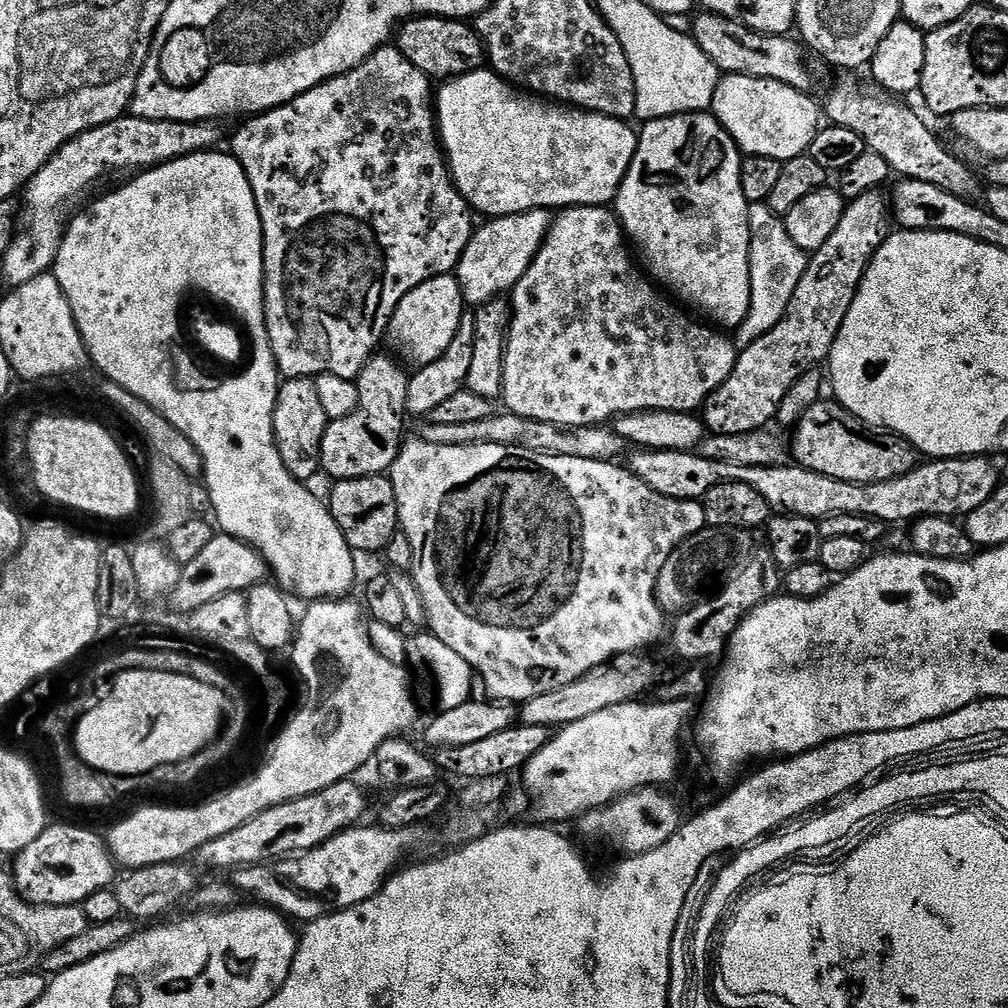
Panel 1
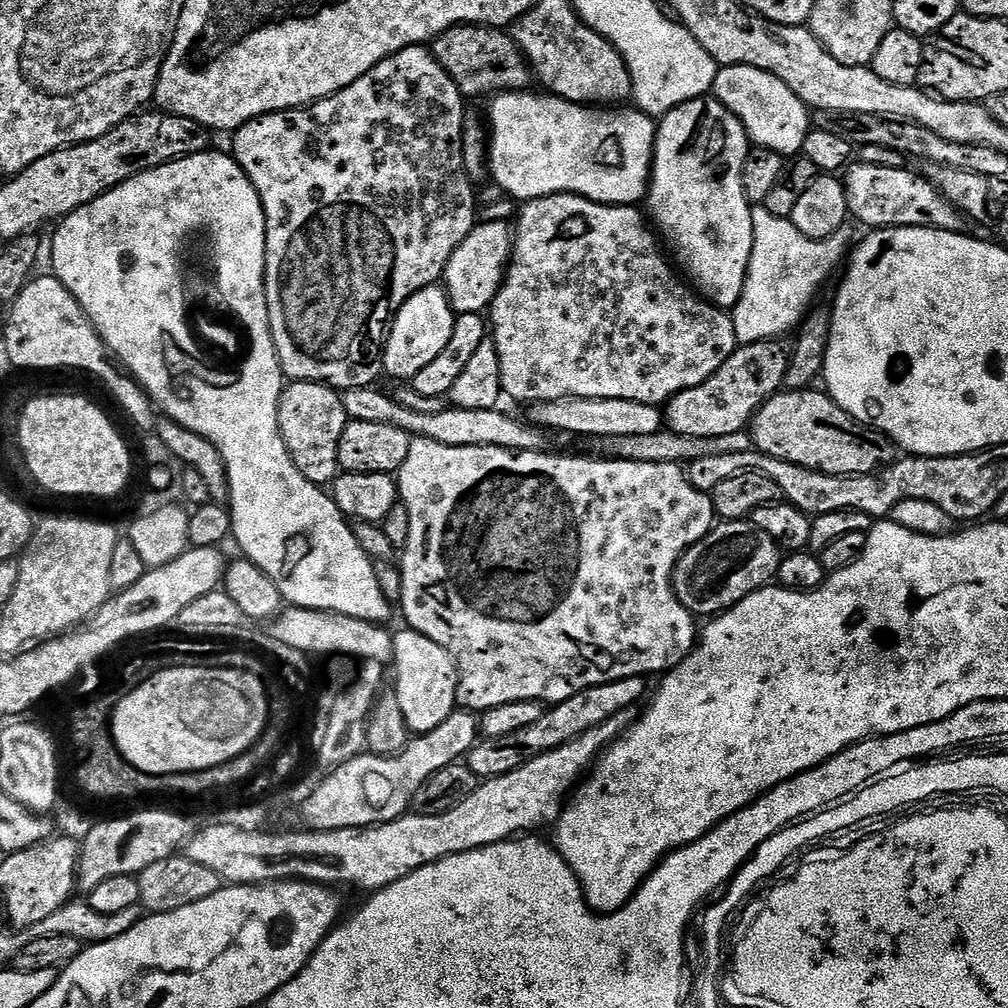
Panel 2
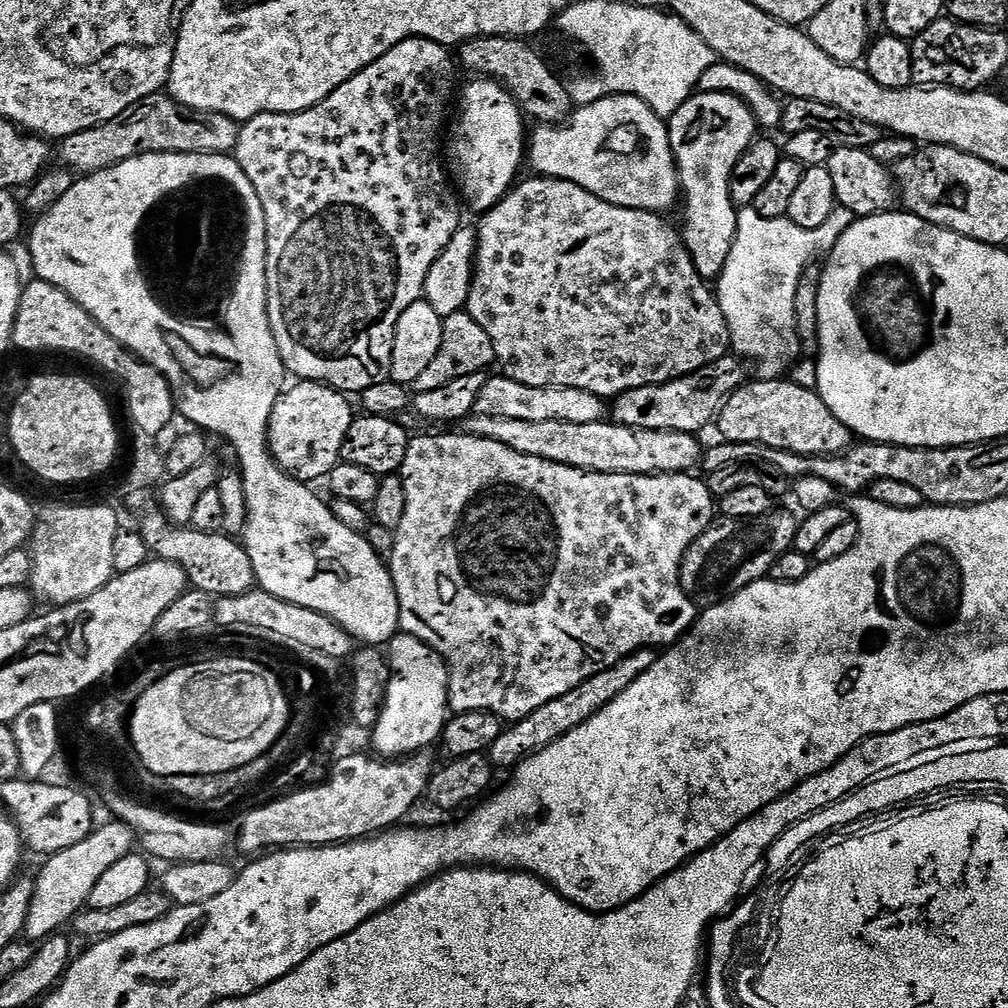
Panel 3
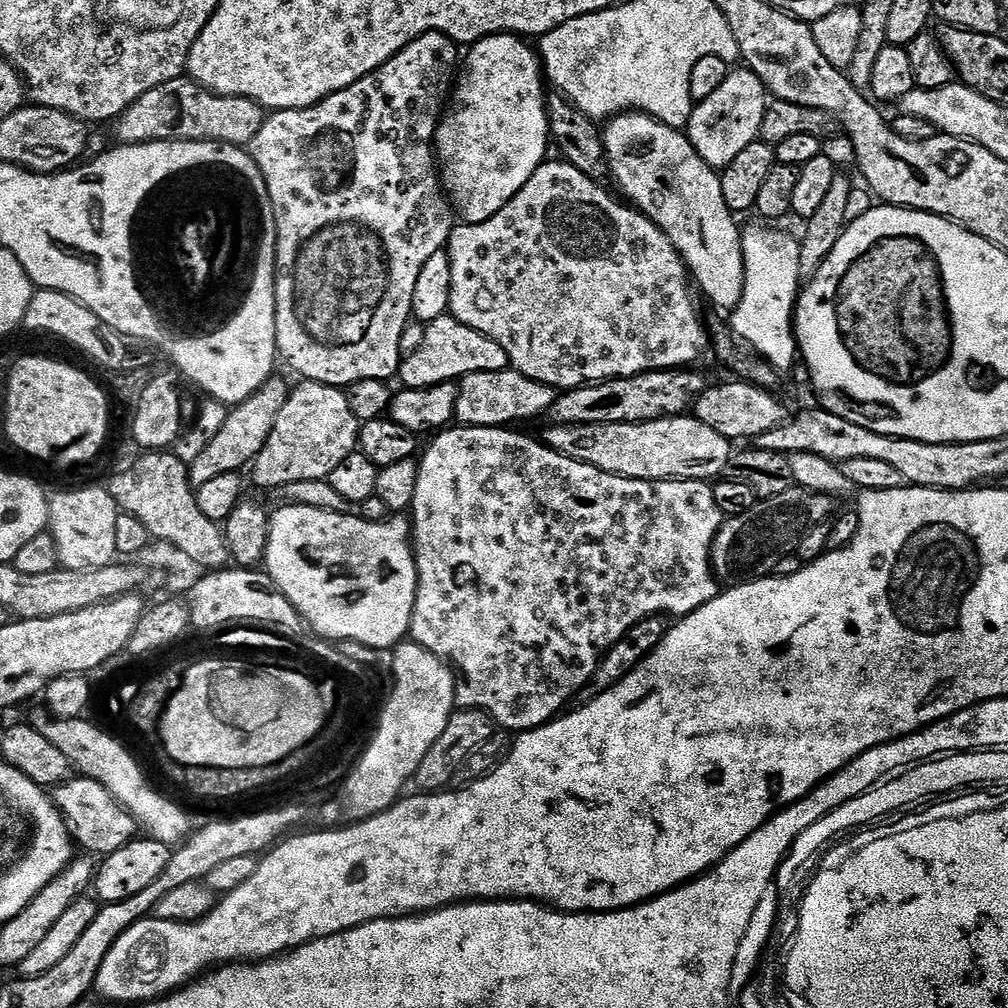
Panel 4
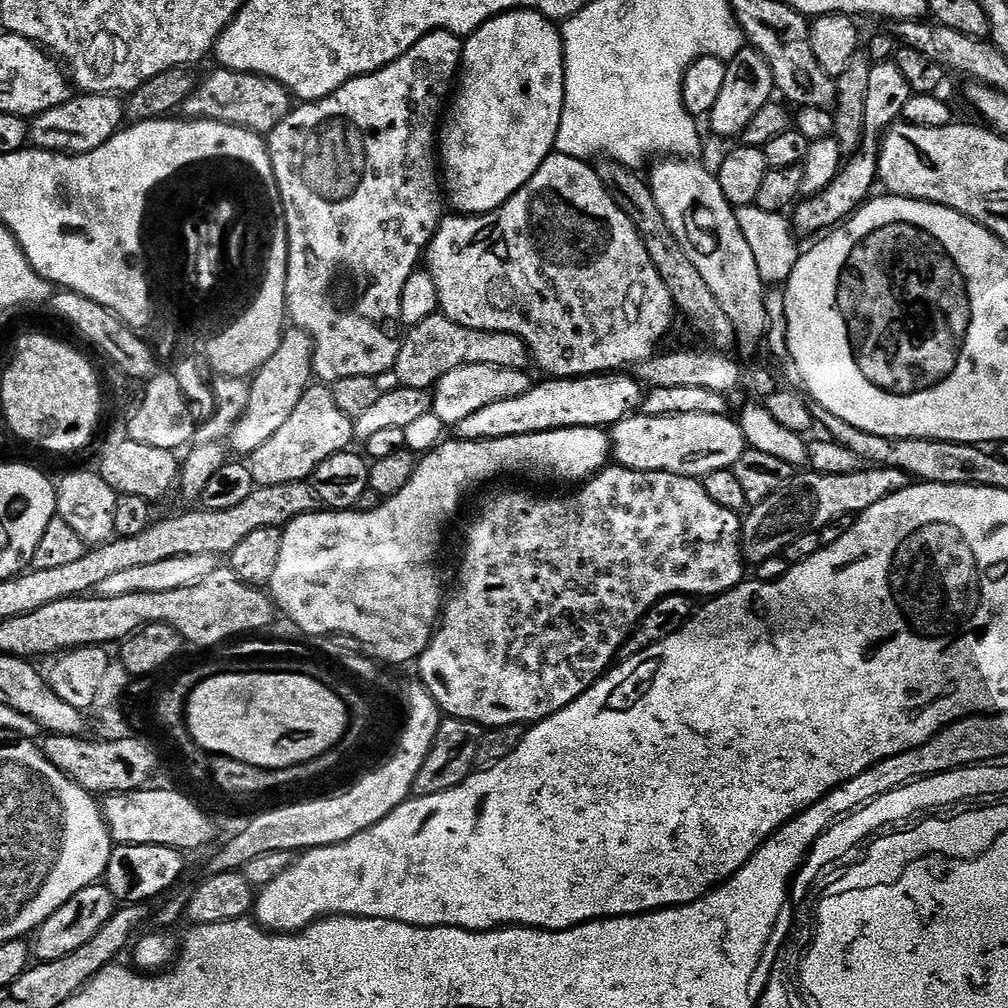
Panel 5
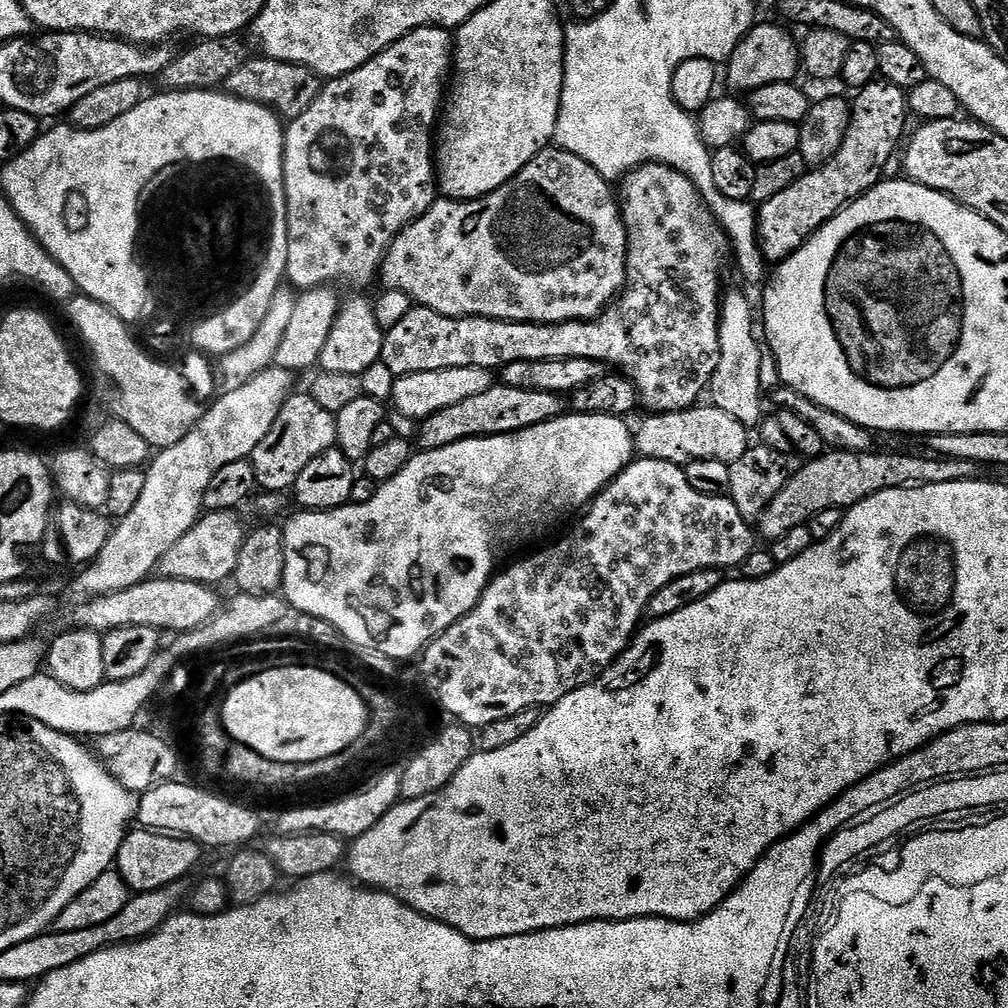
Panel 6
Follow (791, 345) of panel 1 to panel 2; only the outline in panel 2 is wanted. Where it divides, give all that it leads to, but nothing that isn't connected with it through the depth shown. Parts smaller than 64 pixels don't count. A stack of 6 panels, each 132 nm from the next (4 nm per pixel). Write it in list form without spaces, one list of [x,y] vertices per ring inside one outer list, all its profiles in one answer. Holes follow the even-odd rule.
[[[776,340],[740,344],[716,373],[698,386],[669,397],[662,408],[667,431],[694,438],[710,438],[743,431],[769,396],[781,391],[789,353]]]

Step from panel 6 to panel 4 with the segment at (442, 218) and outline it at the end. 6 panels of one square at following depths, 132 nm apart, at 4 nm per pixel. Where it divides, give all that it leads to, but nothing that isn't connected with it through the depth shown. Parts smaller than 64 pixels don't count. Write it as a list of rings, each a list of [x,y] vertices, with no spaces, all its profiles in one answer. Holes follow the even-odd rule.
[[[555,159],[540,164],[538,170],[534,170],[530,182],[526,182],[526,186],[522,186],[522,190],[518,190],[518,194],[514,194],[514,198],[510,198],[510,202],[502,206],[502,210],[498,210],[498,214],[486,218],[486,222],[481,224],[460,222],[453,227],[446,245],[450,270],[450,314],[458,322],[494,338],[494,342],[498,342],[498,346],[506,350],[511,371],[520,372],[534,382],[548,384],[557,390],[583,388],[586,384],[599,384],[602,380],[621,380],[643,372],[680,370],[685,366],[695,365],[692,363],[703,354],[704,348],[706,352],[709,347],[710,337],[705,321],[700,321],[700,312],[692,301],[690,273],[668,235],[661,232],[658,225],[643,212],[632,206],[623,208],[618,201],[612,200],[611,194],[603,192],[601,185],[582,174],[582,170],[563,159]]]

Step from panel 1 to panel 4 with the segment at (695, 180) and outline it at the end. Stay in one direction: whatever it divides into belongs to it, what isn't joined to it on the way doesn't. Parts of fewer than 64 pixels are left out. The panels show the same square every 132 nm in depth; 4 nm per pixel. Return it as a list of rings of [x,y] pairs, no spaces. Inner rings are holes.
[[[747,70],[734,71],[729,71],[721,85],[693,107],[686,125],[686,135],[694,150],[698,150],[700,157],[717,170],[734,162],[746,146],[757,143],[762,118],[770,103],[764,83],[755,74]]]

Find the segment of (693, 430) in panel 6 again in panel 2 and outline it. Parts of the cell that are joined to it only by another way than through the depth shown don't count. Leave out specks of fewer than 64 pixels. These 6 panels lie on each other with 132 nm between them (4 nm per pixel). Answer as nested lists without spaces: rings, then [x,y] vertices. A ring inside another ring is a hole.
[[[379,387],[346,388],[340,392],[340,401],[346,410],[349,421],[378,422],[386,426],[394,426],[407,432],[409,437],[430,438],[430,442],[438,442],[442,446],[465,448],[466,446],[494,446],[509,448],[511,452],[538,452],[545,447],[539,431],[527,432],[518,421],[506,413],[500,412],[499,407],[490,410],[462,410],[445,406],[436,414],[418,414],[407,406],[402,406],[395,395],[379,392]]]

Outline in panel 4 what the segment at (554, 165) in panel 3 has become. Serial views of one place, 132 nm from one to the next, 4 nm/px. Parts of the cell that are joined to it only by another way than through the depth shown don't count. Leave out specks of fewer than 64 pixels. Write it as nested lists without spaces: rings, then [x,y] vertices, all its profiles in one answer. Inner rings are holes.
[[[625,110],[611,117],[603,125],[602,135],[611,179],[616,179],[617,186],[633,200],[629,201],[668,235],[695,287],[700,287],[718,307],[735,308],[744,289],[744,256],[740,249],[742,228],[732,221],[735,220],[734,214],[726,206],[726,198],[722,198],[720,172],[700,157],[681,129],[666,126],[661,120],[642,112]]]

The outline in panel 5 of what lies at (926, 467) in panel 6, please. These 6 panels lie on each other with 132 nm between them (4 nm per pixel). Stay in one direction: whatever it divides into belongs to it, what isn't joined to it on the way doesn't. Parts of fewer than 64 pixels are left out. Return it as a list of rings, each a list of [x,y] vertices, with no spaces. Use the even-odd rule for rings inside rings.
[[[861,466],[856,472],[846,474],[805,471],[801,476],[800,473],[793,474],[781,488],[770,494],[770,498],[747,509],[740,529],[740,551],[749,565],[755,566],[781,555],[790,542],[808,532],[820,532],[842,515],[870,510],[874,502],[882,502],[882,498],[898,494],[898,490],[910,483],[908,473],[883,466]]]

